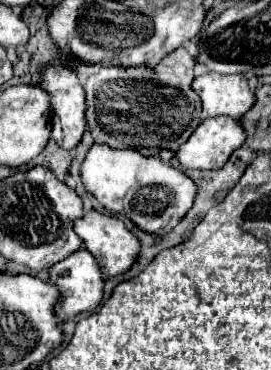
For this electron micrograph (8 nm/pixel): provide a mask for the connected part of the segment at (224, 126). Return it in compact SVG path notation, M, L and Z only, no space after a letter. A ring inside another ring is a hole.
M211 117L177 151L185 169L221 169L231 153L245 143L245 131L239 121L229 117Z

